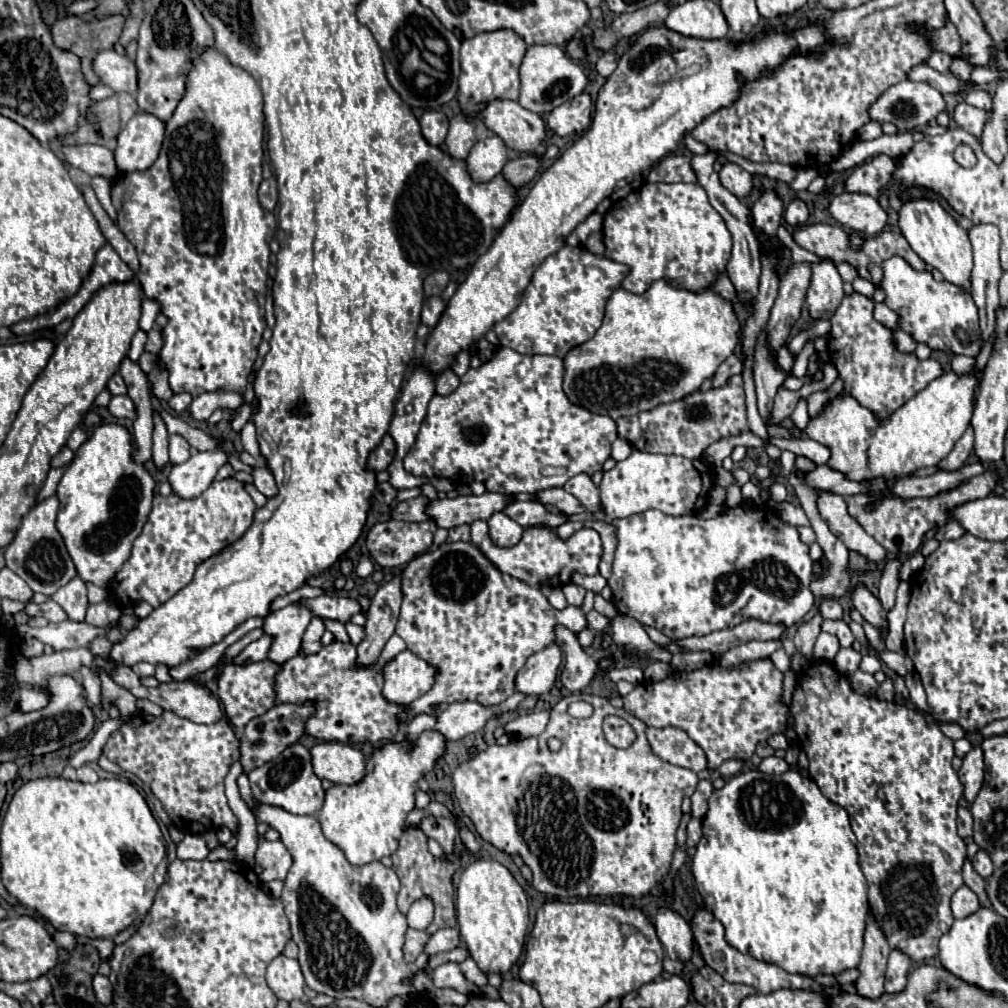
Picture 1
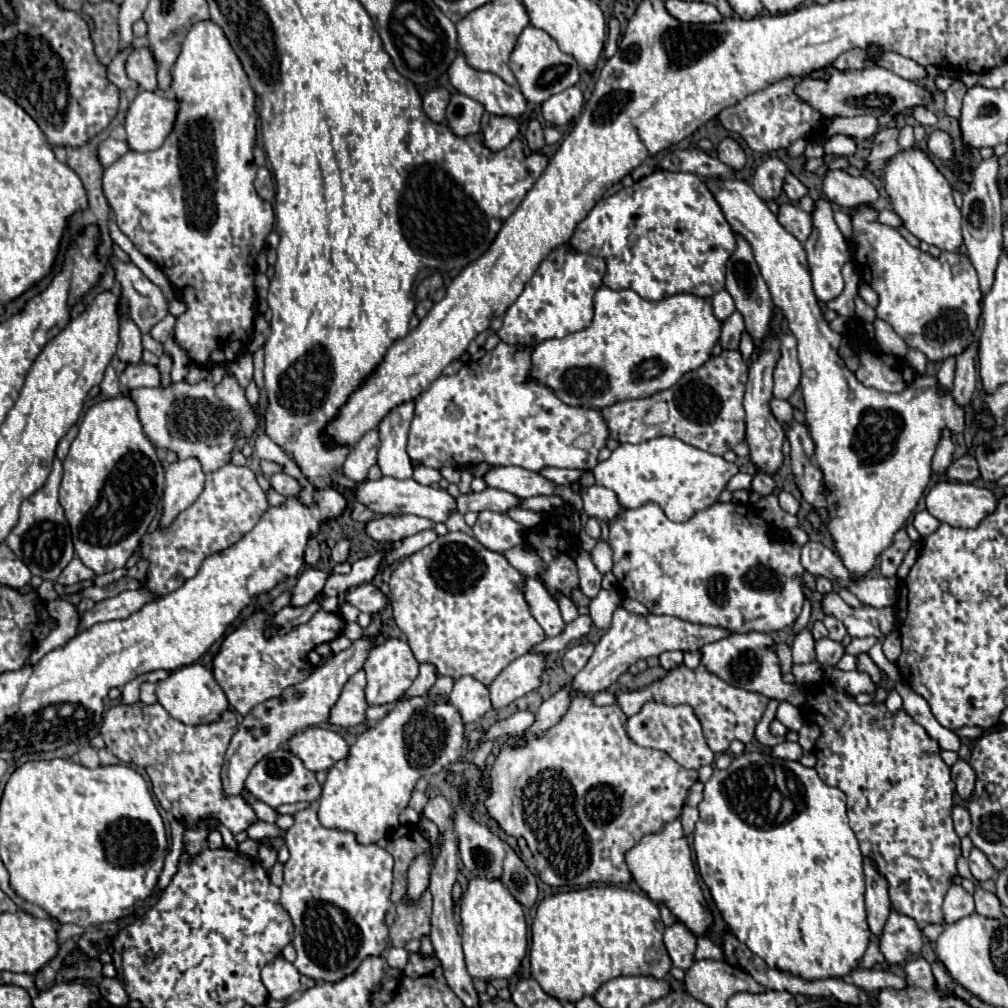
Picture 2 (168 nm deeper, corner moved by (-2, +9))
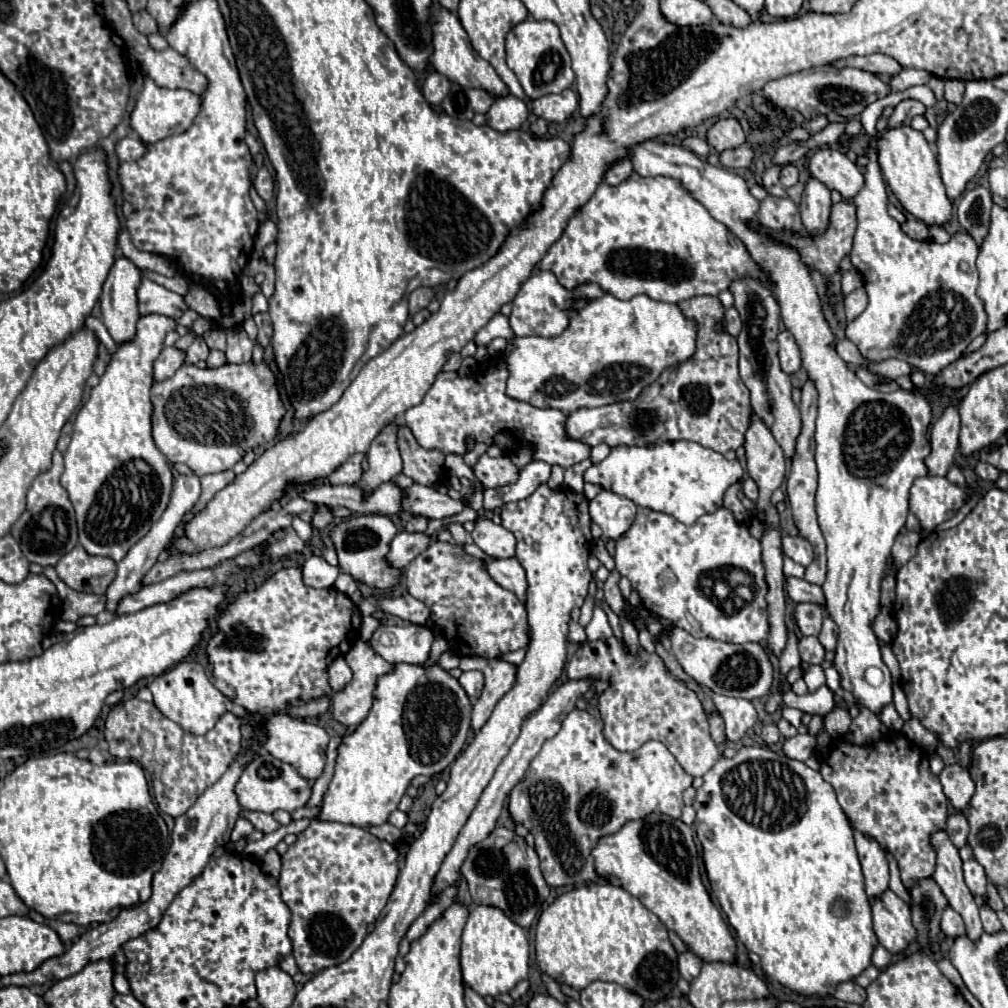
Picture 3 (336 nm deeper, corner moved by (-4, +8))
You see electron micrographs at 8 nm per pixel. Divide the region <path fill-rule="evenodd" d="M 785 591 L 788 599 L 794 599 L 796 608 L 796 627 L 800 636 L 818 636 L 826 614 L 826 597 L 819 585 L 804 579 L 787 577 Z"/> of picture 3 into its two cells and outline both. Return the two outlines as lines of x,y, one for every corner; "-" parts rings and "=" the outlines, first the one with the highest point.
787,577
785,581
785,591
788,599
794,599
794,605
800,603
812,603
826,609
826,597
823,596
823,589
819,585
813,585
804,579
=
800,603
794,605
796,608
796,627
800,636
818,636
821,631
825,609
812,603

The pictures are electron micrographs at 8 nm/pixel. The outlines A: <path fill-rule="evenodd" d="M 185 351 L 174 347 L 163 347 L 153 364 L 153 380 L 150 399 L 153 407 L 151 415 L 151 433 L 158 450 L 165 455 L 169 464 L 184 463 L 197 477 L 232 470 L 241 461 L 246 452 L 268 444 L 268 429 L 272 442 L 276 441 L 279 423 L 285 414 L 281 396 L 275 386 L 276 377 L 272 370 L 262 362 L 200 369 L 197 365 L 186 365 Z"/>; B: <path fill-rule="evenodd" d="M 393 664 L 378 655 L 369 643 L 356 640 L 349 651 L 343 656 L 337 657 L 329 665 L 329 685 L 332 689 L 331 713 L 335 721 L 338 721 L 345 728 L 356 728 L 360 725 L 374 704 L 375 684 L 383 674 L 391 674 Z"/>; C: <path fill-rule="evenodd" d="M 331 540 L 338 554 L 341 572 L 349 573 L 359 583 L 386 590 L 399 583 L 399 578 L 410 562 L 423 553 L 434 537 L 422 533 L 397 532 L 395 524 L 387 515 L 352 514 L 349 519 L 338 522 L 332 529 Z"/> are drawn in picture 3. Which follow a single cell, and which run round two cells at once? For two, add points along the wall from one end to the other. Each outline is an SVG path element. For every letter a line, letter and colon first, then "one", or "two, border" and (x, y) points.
A: two, border (183, 364), (168, 378), (154, 382)
B: two, border (343, 656), (352, 675), (341, 691), (333, 693)
C: two, border (397, 532), (388, 543), (388, 550), (384, 555), (384, 559), (401, 573)

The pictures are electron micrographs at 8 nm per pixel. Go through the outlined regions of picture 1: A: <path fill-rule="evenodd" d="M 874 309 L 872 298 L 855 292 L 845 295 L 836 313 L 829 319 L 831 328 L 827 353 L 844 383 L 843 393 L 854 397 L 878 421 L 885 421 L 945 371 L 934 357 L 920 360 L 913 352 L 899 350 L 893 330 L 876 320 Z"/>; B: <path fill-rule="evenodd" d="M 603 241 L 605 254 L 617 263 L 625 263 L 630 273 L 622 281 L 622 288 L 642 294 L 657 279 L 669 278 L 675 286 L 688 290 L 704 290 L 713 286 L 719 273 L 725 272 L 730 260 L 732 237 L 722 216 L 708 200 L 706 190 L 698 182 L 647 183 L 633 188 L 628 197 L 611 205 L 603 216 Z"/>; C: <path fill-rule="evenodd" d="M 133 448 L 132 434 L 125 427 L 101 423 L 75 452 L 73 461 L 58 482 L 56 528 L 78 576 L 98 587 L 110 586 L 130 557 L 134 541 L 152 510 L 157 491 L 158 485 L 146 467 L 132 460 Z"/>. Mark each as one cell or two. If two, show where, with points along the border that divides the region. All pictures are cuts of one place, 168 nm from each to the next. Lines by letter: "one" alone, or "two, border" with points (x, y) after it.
A: one
B: one
C: one

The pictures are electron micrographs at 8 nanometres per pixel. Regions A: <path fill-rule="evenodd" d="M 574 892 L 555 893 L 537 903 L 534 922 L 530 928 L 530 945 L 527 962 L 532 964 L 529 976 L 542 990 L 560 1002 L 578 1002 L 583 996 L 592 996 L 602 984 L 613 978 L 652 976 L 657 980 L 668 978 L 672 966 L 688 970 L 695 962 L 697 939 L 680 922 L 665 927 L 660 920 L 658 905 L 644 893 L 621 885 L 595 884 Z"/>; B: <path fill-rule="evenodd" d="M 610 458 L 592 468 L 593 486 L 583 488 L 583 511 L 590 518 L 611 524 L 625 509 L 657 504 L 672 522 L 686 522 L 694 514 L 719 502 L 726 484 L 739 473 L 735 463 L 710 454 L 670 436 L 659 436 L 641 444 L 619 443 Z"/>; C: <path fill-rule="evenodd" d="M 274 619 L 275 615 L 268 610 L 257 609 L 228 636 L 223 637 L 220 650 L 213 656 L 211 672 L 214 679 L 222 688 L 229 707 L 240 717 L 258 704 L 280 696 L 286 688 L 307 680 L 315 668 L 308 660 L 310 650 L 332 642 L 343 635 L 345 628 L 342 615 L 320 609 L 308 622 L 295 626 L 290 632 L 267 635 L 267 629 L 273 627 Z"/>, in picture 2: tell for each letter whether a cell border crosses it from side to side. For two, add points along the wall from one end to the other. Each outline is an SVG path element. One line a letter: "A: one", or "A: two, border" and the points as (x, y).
A: two, border (665, 927), (662, 941), (673, 964)
B: two, border (595, 483), (611, 489), (619, 503), (625, 508)
C: one

